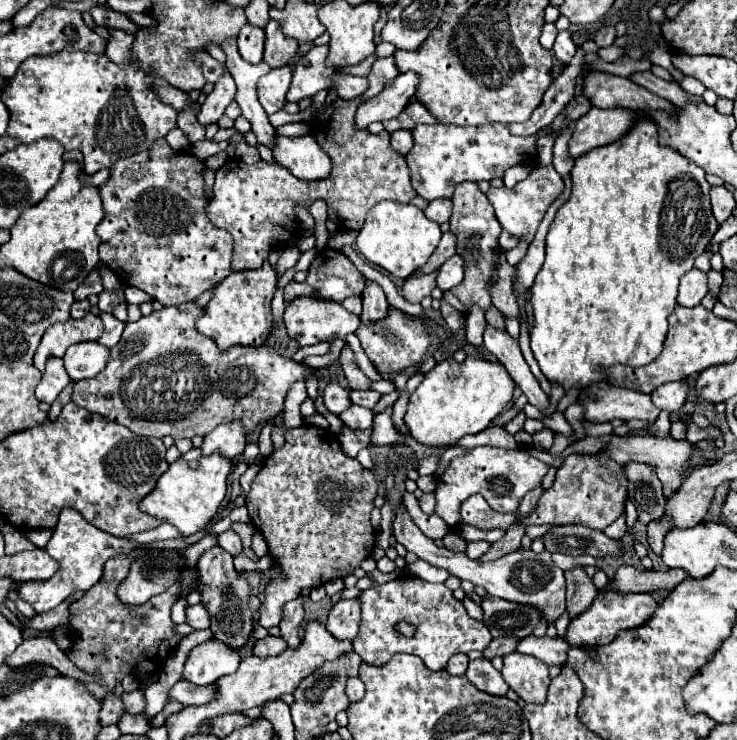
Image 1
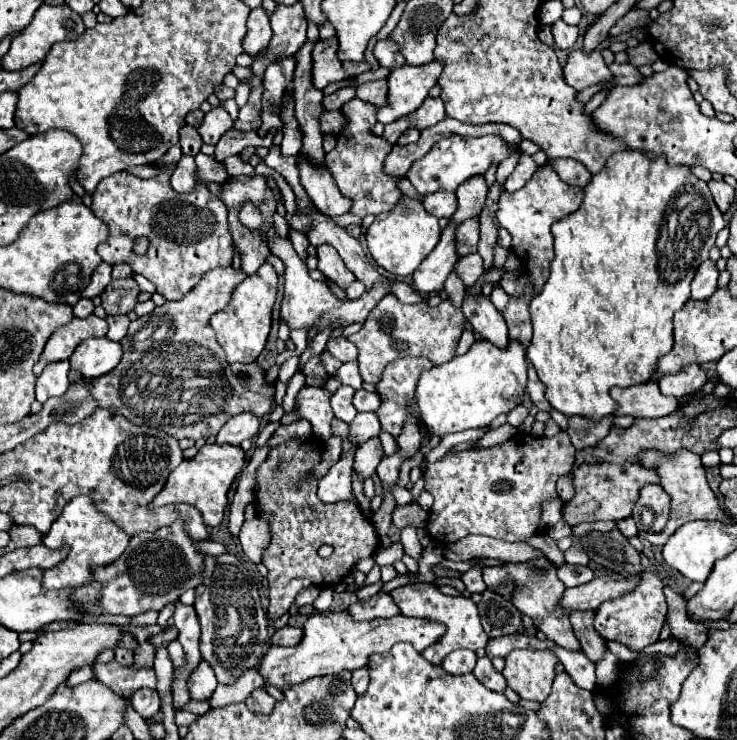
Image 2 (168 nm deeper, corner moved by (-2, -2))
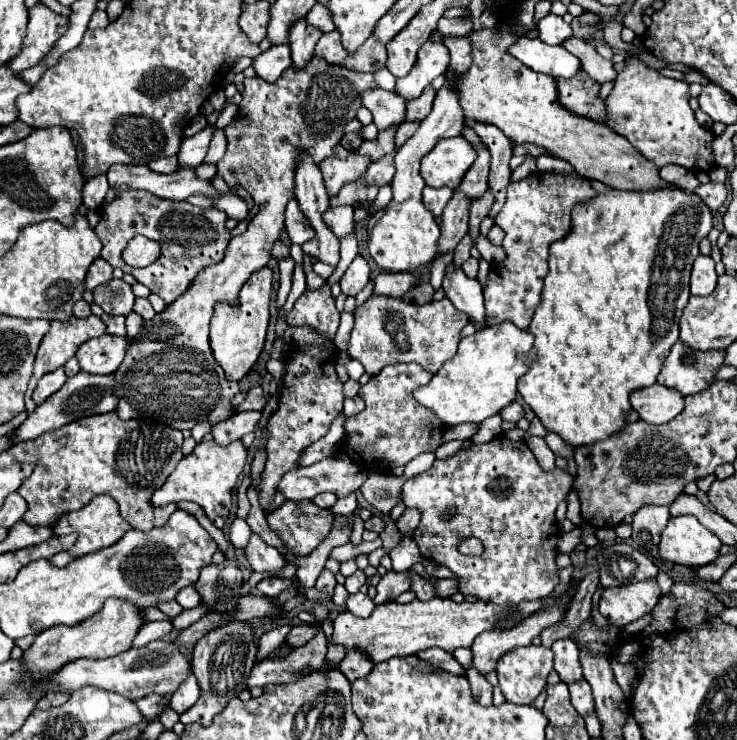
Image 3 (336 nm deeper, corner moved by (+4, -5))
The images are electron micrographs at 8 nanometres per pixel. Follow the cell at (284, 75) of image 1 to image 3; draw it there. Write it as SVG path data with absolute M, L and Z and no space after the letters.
M271 46L267 52L259 54L253 60L257 76L261 76L265 82L275 82L289 66L291 66L289 46Z

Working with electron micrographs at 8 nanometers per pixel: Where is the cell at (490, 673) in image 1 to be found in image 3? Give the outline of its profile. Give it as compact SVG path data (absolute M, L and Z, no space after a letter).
M469 668L467 670L467 678L471 682L471 690L473 690L473 696L477 698L479 704L483 706L489 706L491 704L491 684L487 682L487 678L483 674L479 674L475 668Z

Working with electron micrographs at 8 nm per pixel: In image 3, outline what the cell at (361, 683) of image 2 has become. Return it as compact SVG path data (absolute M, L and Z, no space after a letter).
M351 652L343 658L343 664L339 664L339 670L345 674L349 682L355 682L359 678L365 678L373 668L373 662L365 658L361 652Z

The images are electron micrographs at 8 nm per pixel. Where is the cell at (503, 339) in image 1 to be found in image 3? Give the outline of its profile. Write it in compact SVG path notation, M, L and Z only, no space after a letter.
M447 266L447 274L443 278L443 290L445 290L445 298L449 298L459 312L467 314L477 328L487 326L483 288L479 286L477 280L467 278L461 268L453 270L451 266Z

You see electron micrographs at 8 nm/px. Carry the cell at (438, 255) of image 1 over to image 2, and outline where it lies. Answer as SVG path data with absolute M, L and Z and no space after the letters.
M479 217L463 221L457 229L457 253L459 255L477 253L477 241L479 241Z

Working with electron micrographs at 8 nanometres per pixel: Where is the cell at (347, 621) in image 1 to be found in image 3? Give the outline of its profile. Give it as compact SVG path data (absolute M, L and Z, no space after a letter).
M387 572L377 584L377 596L373 600L377 606L391 602L397 596L401 596L405 590L409 590L409 586L411 586L411 580L407 572Z

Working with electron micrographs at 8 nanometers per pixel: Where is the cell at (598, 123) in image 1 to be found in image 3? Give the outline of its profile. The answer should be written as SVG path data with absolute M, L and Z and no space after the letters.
M627 60L627 68L623 72L619 72L613 90L605 100L605 110L607 110L605 124L613 132L625 136L633 144L633 148L637 148L649 162L655 162L657 170L661 170L665 164L677 164L677 166L683 166L689 170L711 172L717 166L715 156L713 156L713 148L711 148L713 132L699 126L699 122L695 120L695 114L689 108L687 82L661 76L659 72L647 68L639 60Z

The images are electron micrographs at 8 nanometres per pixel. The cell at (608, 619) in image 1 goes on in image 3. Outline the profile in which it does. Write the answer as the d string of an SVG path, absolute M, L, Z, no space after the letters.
M655 578L627 584L621 588L605 588L599 602L599 612L609 624L623 628L637 618L649 614L659 602L659 586Z

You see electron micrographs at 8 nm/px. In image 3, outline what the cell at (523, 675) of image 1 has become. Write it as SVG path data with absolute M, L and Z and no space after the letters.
M525 646L503 654L497 662L497 676L503 696L511 704L533 704L533 700L547 686L547 676L553 670L553 652L545 646Z

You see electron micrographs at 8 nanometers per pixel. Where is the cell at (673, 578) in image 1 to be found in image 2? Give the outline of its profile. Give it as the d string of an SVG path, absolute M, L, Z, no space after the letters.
M621 575L595 577L589 583L565 589L561 597L561 607L565 613L587 611L587 609L595 611L605 599L631 591L631 587L637 585L637 579L639 577L621 577Z

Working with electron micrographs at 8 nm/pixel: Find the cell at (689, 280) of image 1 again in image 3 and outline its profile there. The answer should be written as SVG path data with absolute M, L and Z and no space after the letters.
M699 256L693 264L691 272L691 294L693 296L707 296L717 286L717 274L715 274L715 262L709 256Z

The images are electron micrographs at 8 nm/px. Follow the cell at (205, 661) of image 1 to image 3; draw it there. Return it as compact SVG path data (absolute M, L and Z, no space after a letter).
M191 672L191 674L187 676L187 680L185 680L183 684L179 684L179 688L175 690L175 694L171 696L169 706L171 706L175 712L183 714L185 710L189 710L189 708L199 700L199 694L201 694L199 682L197 682L195 674Z

